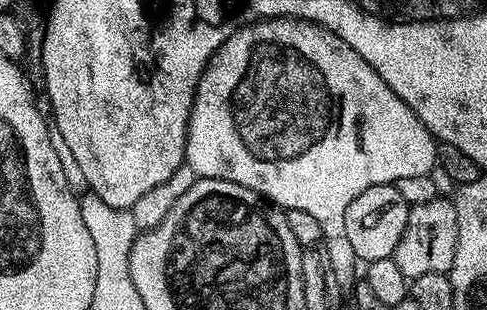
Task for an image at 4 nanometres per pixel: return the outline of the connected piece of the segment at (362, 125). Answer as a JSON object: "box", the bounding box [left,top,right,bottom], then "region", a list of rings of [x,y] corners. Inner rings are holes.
{"box":[185,19,438,279],"region":[[[267,19],[264,21],[253,21],[242,26],[240,31],[232,36],[213,55],[208,67],[197,86],[197,96],[193,99],[193,112],[189,114],[189,137],[185,142],[185,163],[194,171],[194,176],[202,179],[222,179],[231,181],[235,185],[243,185],[251,189],[262,199],[284,209],[303,209],[303,213],[311,213],[315,221],[319,221],[319,229],[323,236],[323,246],[329,252],[329,260],[333,266],[332,278],[349,279],[353,271],[349,263],[358,262],[357,254],[347,249],[345,241],[345,210],[363,193],[363,189],[371,189],[375,185],[391,183],[396,185],[400,179],[405,177],[423,177],[430,174],[437,166],[438,140],[433,138],[428,129],[419,121],[419,117],[406,105],[403,100],[391,90],[387,81],[347,45],[347,41],[335,39],[331,32],[315,23],[306,23],[304,19]]]}

